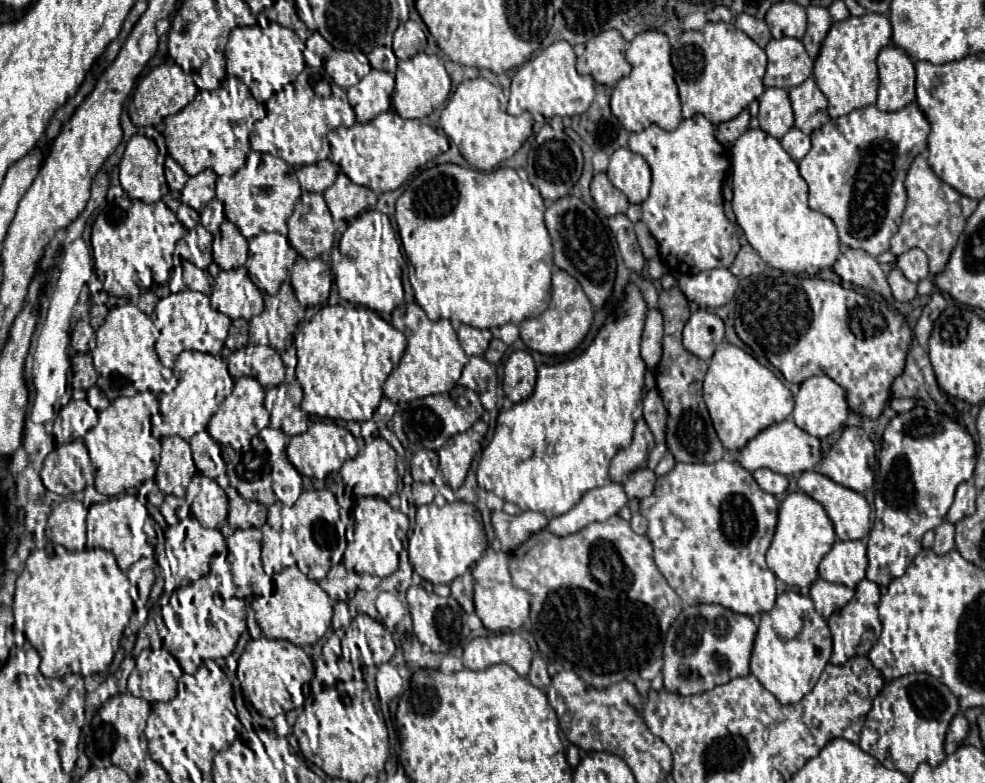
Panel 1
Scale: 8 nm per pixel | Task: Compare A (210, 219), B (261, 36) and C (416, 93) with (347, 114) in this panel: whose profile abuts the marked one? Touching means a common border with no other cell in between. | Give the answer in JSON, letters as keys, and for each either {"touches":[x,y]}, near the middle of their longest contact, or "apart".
{"A":"apart","B":{"touches":[285,85]},"C":"apart"}

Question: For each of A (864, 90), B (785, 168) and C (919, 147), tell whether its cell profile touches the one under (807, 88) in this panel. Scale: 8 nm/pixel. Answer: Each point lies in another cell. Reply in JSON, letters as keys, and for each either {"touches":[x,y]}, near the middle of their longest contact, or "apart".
{"A":{"touches":[823,94]},"B":"apart","C":{"touches":[820,126]}}

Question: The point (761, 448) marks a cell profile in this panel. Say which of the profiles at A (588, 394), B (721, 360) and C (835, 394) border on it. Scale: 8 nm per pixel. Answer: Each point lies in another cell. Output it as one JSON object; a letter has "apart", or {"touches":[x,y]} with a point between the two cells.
{"A":"apart","B":{"touches":[761,431]},"C":{"touches":[804,429]}}

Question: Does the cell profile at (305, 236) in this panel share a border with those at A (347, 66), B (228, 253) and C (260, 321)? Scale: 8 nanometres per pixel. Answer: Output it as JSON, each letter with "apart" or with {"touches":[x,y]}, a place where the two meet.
{"A":"apart","B":"apart","C":"apart"}

